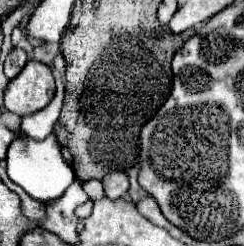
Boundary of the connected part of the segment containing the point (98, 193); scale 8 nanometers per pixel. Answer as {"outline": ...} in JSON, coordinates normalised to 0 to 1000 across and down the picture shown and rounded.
{"outline":[[[398,728],[348,736],[348,744],[332,744],[332,760],[365,793],[373,817],[406,817],[422,801],[422,760],[414,760],[414,736],[398,736]]]}

